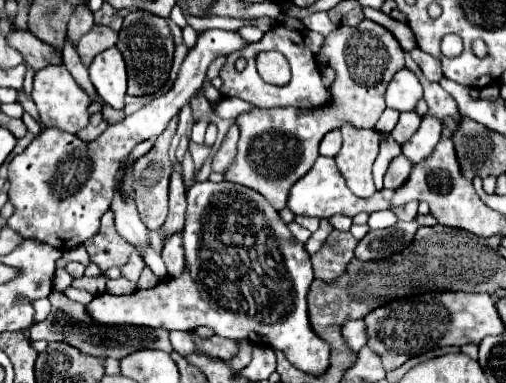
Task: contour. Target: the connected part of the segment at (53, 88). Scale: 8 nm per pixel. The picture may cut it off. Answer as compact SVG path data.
M49 65L41 71L35 73L35 81L33 81L33 93L31 93L35 105L37 105L37 113L39 119L45 127L57 127L61 131L67 133L77 133L81 131L87 123L89 123L89 105L91 99L89 95L73 81L71 73L65 69L65 65Z

